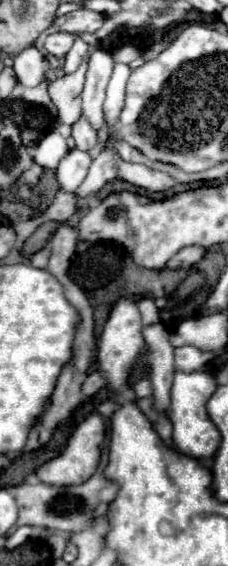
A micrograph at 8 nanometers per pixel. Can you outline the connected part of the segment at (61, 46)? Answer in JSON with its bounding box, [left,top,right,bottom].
[45,33,77,59]

